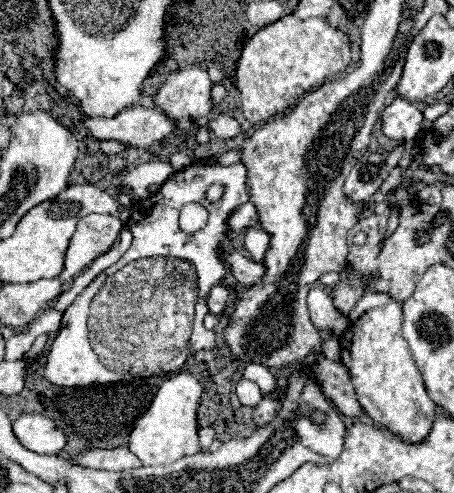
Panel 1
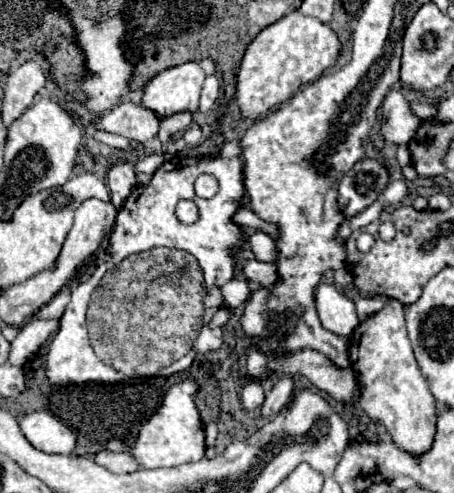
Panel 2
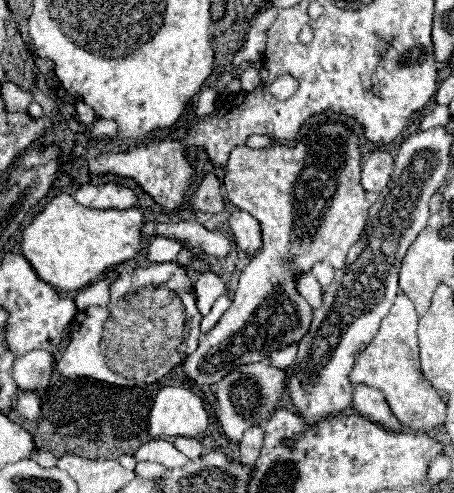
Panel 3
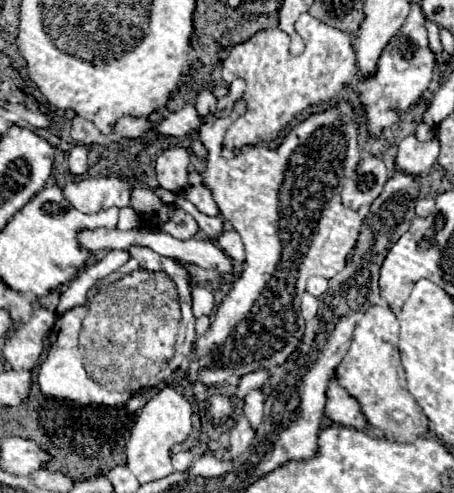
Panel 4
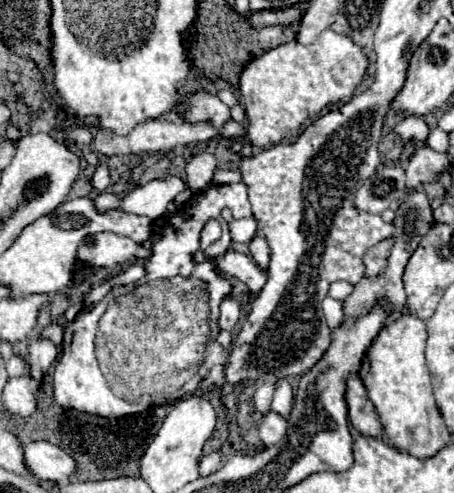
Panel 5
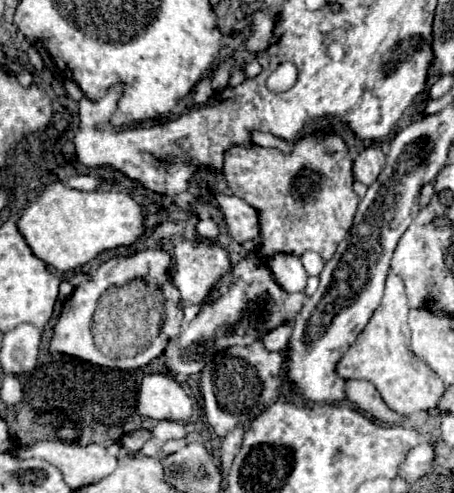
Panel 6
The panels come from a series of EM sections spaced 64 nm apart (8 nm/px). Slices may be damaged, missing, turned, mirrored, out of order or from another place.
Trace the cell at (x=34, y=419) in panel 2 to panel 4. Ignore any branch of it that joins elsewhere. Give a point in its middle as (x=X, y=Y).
(x=19, y=457)

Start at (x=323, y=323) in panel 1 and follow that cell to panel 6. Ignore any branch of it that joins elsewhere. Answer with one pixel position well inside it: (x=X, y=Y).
(x=288, y=272)

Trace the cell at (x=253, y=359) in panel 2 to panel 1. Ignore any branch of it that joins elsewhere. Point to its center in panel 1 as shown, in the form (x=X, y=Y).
(x=266, y=381)

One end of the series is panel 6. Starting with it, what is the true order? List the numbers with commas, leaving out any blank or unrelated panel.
6, 3, 4, 5, 1, 2

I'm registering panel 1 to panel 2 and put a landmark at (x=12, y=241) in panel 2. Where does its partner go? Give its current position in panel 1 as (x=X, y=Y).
(x=9, y=247)

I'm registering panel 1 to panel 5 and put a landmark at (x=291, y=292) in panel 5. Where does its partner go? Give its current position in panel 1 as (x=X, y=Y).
(x=277, y=283)

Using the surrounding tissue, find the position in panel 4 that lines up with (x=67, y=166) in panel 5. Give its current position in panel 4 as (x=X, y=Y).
(x=47, y=152)

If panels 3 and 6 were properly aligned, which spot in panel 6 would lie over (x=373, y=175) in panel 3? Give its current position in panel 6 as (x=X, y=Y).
(x=365, y=168)

